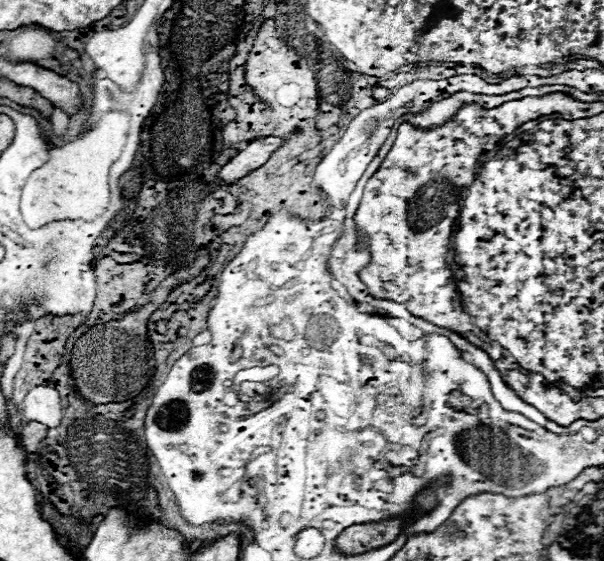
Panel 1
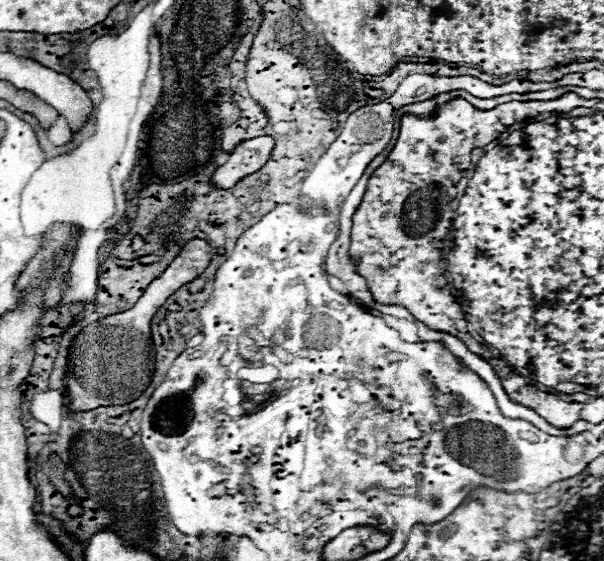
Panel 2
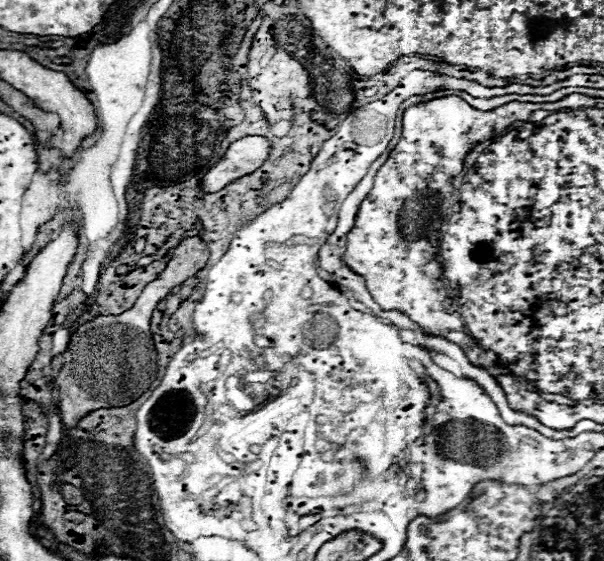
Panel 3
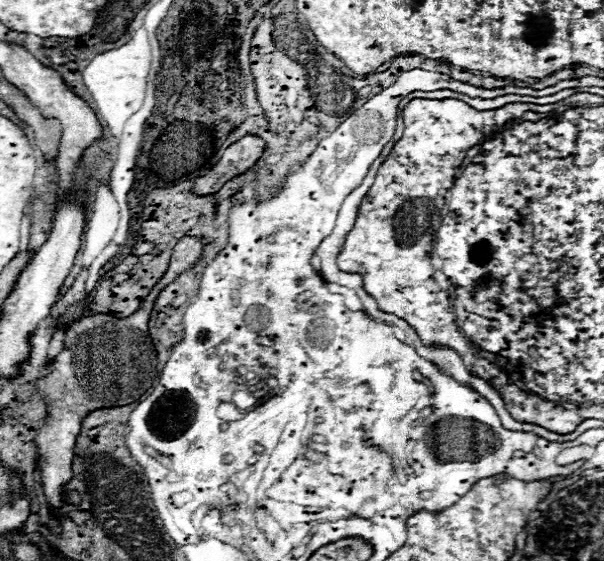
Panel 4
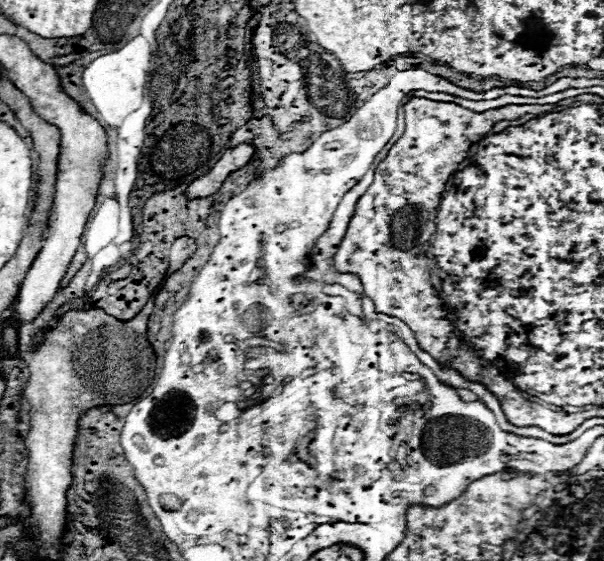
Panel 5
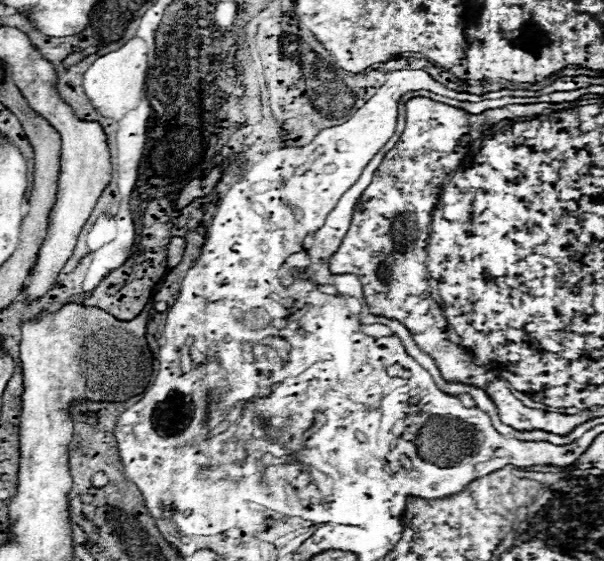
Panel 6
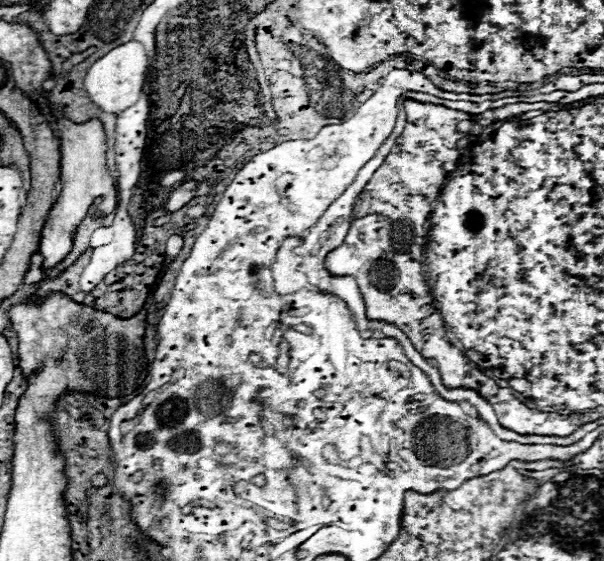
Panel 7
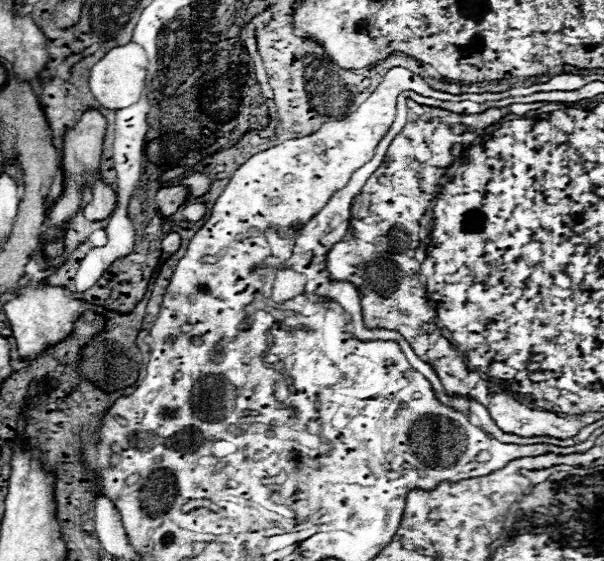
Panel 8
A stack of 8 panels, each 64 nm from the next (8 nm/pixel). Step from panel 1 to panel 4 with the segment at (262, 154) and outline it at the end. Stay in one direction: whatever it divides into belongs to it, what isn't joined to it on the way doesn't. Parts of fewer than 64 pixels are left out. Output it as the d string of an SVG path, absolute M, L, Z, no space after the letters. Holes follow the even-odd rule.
M250 134L244 136L242 140L238 140L230 148L226 148L220 162L206 176L196 180L194 194L208 196L212 192L218 192L228 180L254 168L256 162L262 158L264 148L266 148L266 144L262 138L250 136Z

